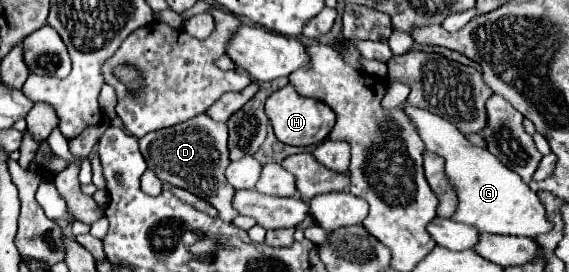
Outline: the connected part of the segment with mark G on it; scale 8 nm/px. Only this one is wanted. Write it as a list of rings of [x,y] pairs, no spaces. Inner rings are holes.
[[[402,103],[412,125],[418,129],[420,139],[424,141],[428,151],[444,157],[446,175],[452,181],[458,195],[458,209],[452,215],[454,221],[474,225],[480,233],[498,233],[498,235],[524,235],[536,237],[548,233],[552,223],[546,217],[546,207],[540,203],[538,195],[508,167],[504,167],[494,155],[486,149],[472,145],[456,125],[448,123],[440,115],[424,111],[420,107],[412,107],[410,103]]]

